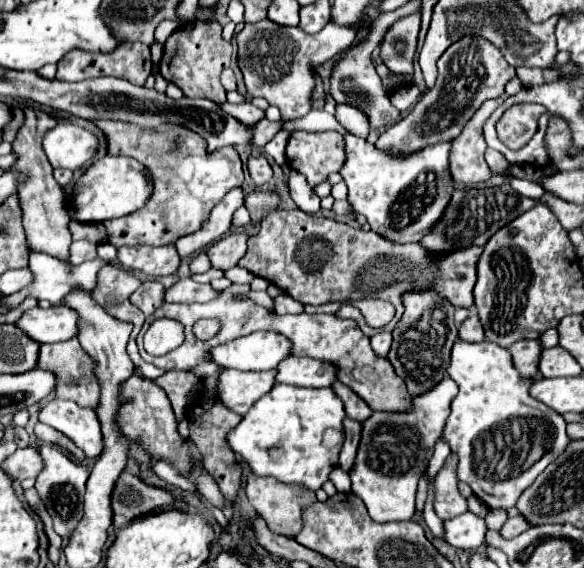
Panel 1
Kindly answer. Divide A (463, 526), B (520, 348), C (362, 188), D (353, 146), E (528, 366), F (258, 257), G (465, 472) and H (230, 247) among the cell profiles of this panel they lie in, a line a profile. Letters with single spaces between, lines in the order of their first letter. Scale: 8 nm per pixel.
A
B E
C D
F
G
H

